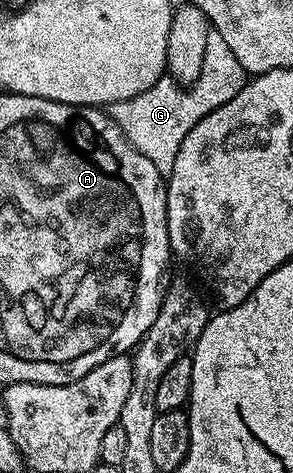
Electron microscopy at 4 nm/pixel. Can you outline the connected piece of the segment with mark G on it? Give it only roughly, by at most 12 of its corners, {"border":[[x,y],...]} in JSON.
{"border":[[212,30],[195,84],[165,74],[106,105],[128,142],[173,174],[185,134],[243,89]]}

